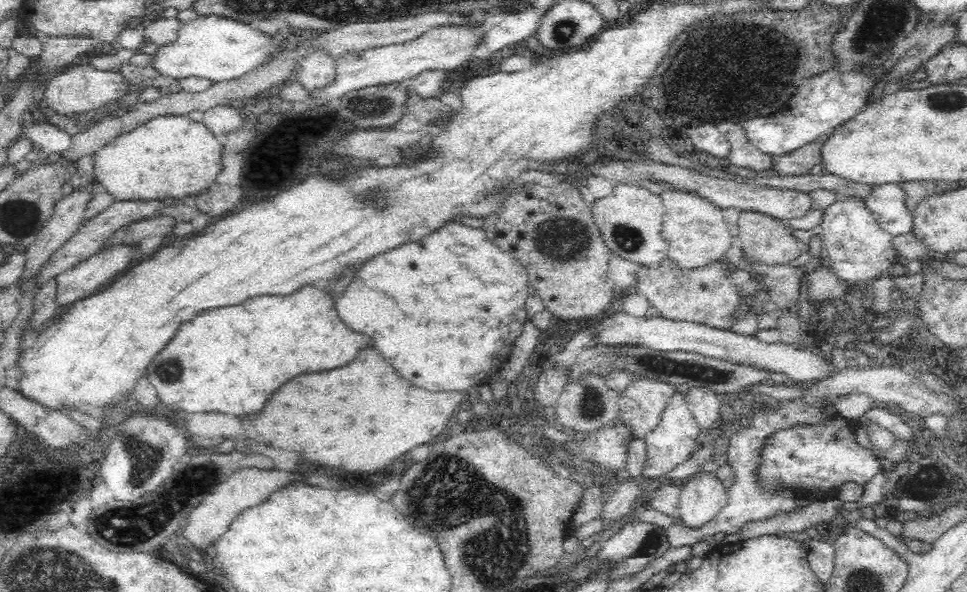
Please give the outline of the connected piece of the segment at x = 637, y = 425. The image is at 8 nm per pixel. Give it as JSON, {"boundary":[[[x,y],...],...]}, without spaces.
{"boundary":[[[641,379],[620,394],[615,418],[630,431],[632,438],[646,437],[659,424],[662,413],[677,388],[664,382]]]}

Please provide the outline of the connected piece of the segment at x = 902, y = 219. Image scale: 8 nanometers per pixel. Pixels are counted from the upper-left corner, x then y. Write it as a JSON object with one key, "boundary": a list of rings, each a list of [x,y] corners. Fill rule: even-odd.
{"boundary":[[[900,184],[872,185],[865,201],[886,234],[895,237],[910,232],[912,214],[906,207]]]}

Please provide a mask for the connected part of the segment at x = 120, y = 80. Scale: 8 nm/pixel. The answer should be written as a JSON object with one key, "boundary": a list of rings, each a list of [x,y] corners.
{"boundary":[[[89,64],[71,65],[60,75],[55,75],[45,84],[42,105],[51,108],[55,113],[73,120],[76,114],[98,110],[112,100],[120,100],[132,89],[119,70],[98,70]]]}

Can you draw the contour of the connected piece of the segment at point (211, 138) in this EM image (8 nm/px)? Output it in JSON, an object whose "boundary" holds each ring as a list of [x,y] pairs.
{"boundary":[[[186,114],[155,116],[128,132],[118,133],[94,151],[91,159],[96,182],[118,202],[202,194],[212,186],[222,170],[221,145],[215,135],[204,123],[193,121]]]}

